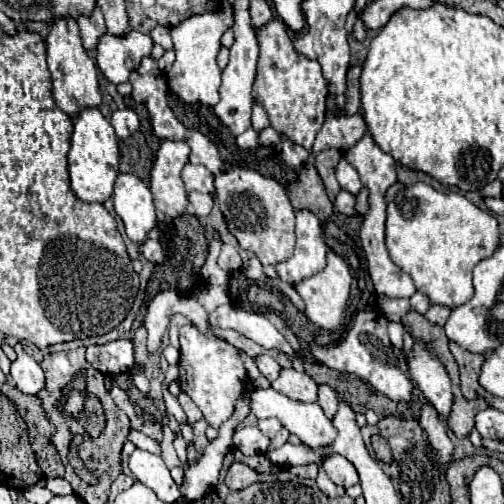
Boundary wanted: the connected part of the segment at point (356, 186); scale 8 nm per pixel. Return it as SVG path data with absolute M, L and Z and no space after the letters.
M342 156L342 160L338 162L336 166L336 178L342 186L342 190L350 192L350 194L358 194L362 190L362 182L360 182L360 176L356 172L356 168L346 160L346 156Z

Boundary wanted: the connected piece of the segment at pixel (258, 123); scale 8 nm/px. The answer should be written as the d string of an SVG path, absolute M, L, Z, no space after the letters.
M258 100L252 106L252 126L254 126L254 130L264 130L264 128L270 126L268 114L266 114L266 110L262 108L262 104Z

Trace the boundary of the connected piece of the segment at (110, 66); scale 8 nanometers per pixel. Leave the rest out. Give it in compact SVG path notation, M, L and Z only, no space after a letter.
M106 32L98 40L96 64L112 84L122 84L128 82L140 60L150 56L152 46L154 42L148 34L140 36L140 32L126 32L122 36L112 36Z

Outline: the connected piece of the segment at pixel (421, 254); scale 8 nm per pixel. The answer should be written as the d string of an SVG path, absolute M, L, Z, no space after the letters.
M416 182L412 186L402 188L394 200L388 204L386 216L386 248L396 266L408 272L416 284L416 288L430 296L432 304L444 304L450 308L462 306L474 296L472 286L472 268L490 256L494 248L498 248L498 222L496 218L474 206L468 198L454 192L440 192L430 184Z

